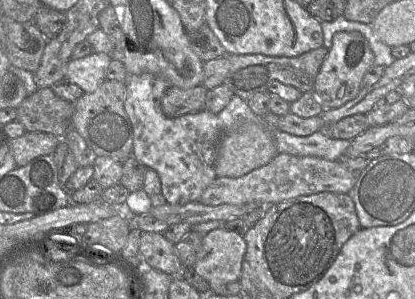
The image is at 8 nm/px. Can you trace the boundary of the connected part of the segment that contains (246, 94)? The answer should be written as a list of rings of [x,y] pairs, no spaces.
[[[322,46],[297,57],[277,57],[264,54],[229,54],[227,56],[229,72],[223,84],[227,85],[235,95],[244,101],[248,101],[259,92],[267,91],[269,83],[275,80],[295,87],[302,94],[311,92],[327,53],[328,49]]]

